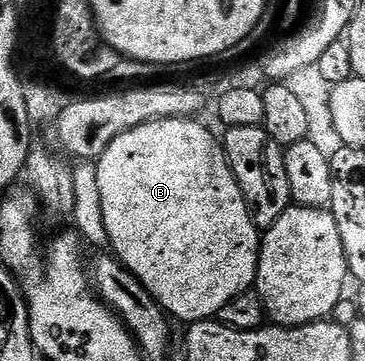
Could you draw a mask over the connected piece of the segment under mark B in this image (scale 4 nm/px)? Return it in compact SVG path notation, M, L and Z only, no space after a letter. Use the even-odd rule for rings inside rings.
M161 117L157 121L145 121L133 129L127 129L103 150L95 164L98 171L99 196L102 200L103 223L106 224L107 235L112 252L118 261L123 262L127 268L140 281L145 284L149 294L156 299L158 305L165 310L170 318L192 323L194 321L208 321L216 318L231 299L241 293L248 293L254 288L257 280L257 264L261 254L262 234L253 222L253 214L245 201L243 191L231 171L228 159L220 140L213 138L213 133L205 125L200 125L193 117Z

